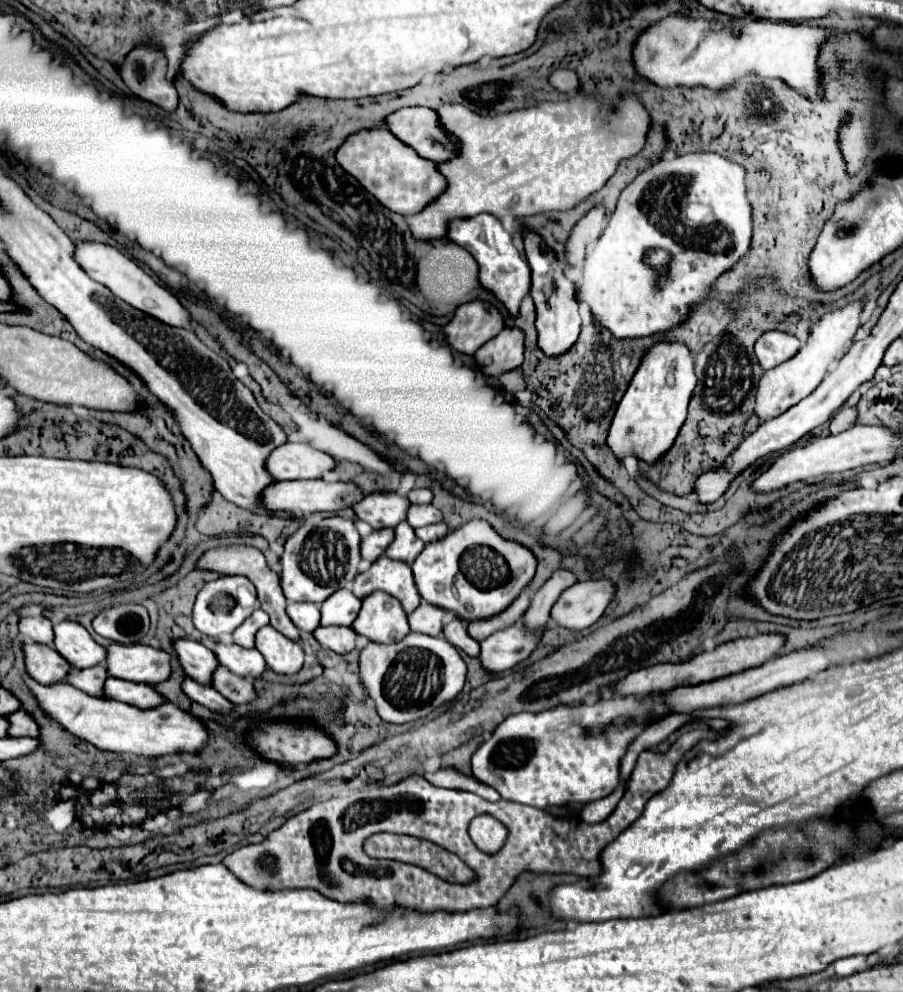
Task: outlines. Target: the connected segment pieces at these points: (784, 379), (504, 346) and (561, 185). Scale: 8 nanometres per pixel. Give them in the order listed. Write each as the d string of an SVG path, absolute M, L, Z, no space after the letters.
M851 301L849 305L845 305L833 313L827 313L817 325L811 327L811 335L809 335L807 345L793 359L763 373L763 377L757 385L755 407L753 407L753 413L761 421L769 421L773 417L779 417L789 407L797 405L801 399L811 395L813 389L817 389L817 385L823 381L831 361L841 359L847 353L849 345L855 341L857 327L861 325L861 311L863 311L863 301Z
M503 329L475 353L475 363L481 373L499 377L523 363L523 351L523 333L519 329Z
M577 89L577 93L565 101L541 101L529 109L499 113L493 117L477 115L461 103L441 103L435 111L445 133L459 141L461 153L449 161L437 163L439 173L443 173L447 181L445 191L423 211L405 217L409 231L421 241L445 239L451 221L469 219L479 213L491 213L493 217L503 219L505 215L529 217L547 211L569 211L597 193L615 175L621 161L635 157L645 147L651 127L649 111L641 107L639 99L629 91L621 91L619 99L609 99Z

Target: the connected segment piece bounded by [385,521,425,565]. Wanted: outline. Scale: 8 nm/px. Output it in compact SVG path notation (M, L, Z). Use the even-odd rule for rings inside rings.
M401 521L401 525L395 527L395 539L389 545L389 549L385 551L385 555L411 565L415 557L423 551L423 547L425 543L415 535L415 529L407 521Z

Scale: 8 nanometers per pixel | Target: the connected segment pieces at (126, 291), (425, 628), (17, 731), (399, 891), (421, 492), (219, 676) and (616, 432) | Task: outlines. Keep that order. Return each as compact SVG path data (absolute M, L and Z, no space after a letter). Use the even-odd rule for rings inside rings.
M81 243L75 249L75 259L89 277L93 277L95 281L109 287L117 297L127 301L131 307L137 307L139 311L145 311L151 317L155 317L157 321L163 321L165 325L171 325L171 327L185 327L185 329L193 327L191 315L179 303L179 299L173 293L169 293L167 289L159 287L145 271L141 271L137 267L135 261L121 255L115 247L109 247L109 245L103 245L103 243Z
M423 601L409 615L409 625L411 625L411 631L415 631L415 633L439 637L441 629L443 629L443 617L445 617L443 609L437 609L435 605L427 605L427 601Z
M15 711L7 717L9 721L9 737L37 737L37 725L25 711Z
M693 729L683 733L663 755L643 751L635 763L635 769L629 777L629 787L617 809L597 825L587 825L579 817L555 817L549 811L509 803L505 799L489 803L469 791L439 789L425 777L411 775L391 787L373 787L345 799L329 799L323 805L313 805L307 811L291 817L283 827L269 833L261 843L233 851L223 859L223 865L233 871L239 881L253 889L317 889L335 901L361 899L361 903L367 903L379 911L393 911L395 907L401 907L421 913L463 913L471 909L495 907L511 887L513 879L517 879L517 875L523 871L599 877L601 849L621 831L625 831L633 821L637 821L645 803L669 785L681 757L697 743L719 739L723 735L727 735L725 729ZM485 813L497 817L503 825L507 825L509 831L503 849L495 855L479 851L467 833L469 821ZM383 831L437 843L439 847L459 855L459 859L477 873L477 881L467 885L445 883L421 867L367 857L363 851L365 839Z
M413 489L413 491L409 491L407 497L411 503L431 503L433 493L429 489Z
M221 665L213 671L211 687L217 689L231 703L249 703L251 699L255 699L255 687L253 687L251 679L237 677Z
M657 343L655 347L649 349L649 353L643 357L627 393L623 395L611 429L609 429L609 437L607 437L607 447L613 451L613 455L623 461L627 455L633 455L641 461L645 461L647 465L655 465L657 461L661 461L661 457L673 447L673 441L685 421L687 415L687 405L691 399L691 393L695 389L695 373L693 373L693 361L689 357L689 349L681 343Z

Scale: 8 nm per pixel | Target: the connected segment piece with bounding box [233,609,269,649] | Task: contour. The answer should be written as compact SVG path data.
M255 609L253 615L249 619L245 619L245 623L241 623L235 631L233 631L233 641L237 645L243 645L243 647L255 647L255 633L269 625L269 617L267 613L263 613L261 609Z

